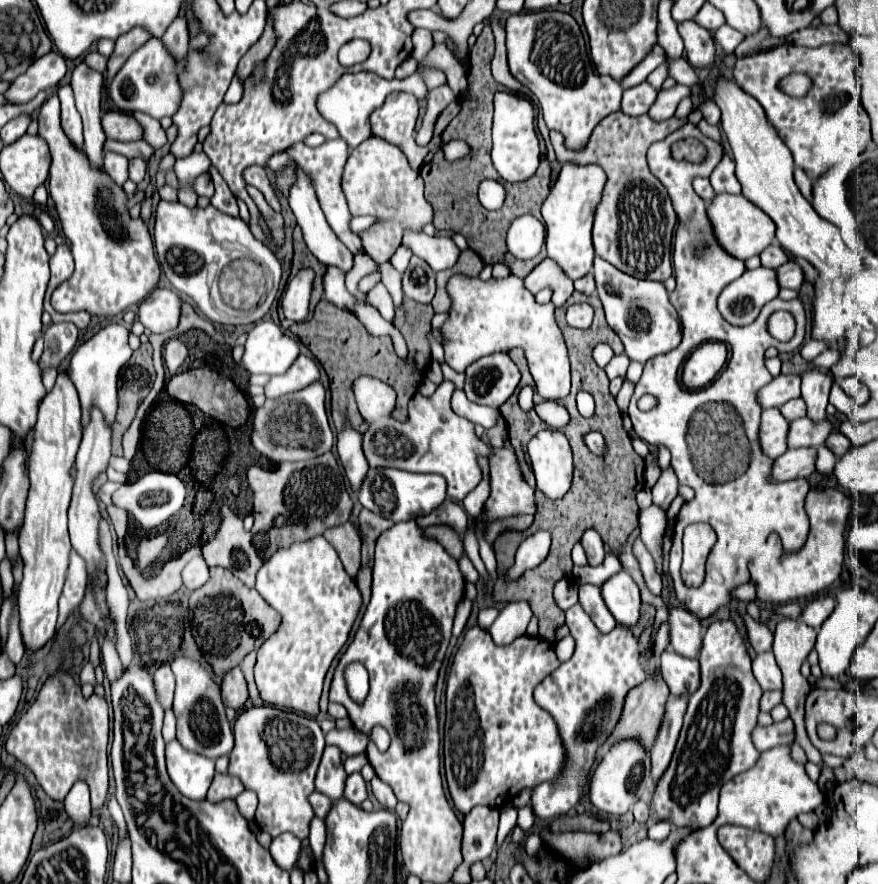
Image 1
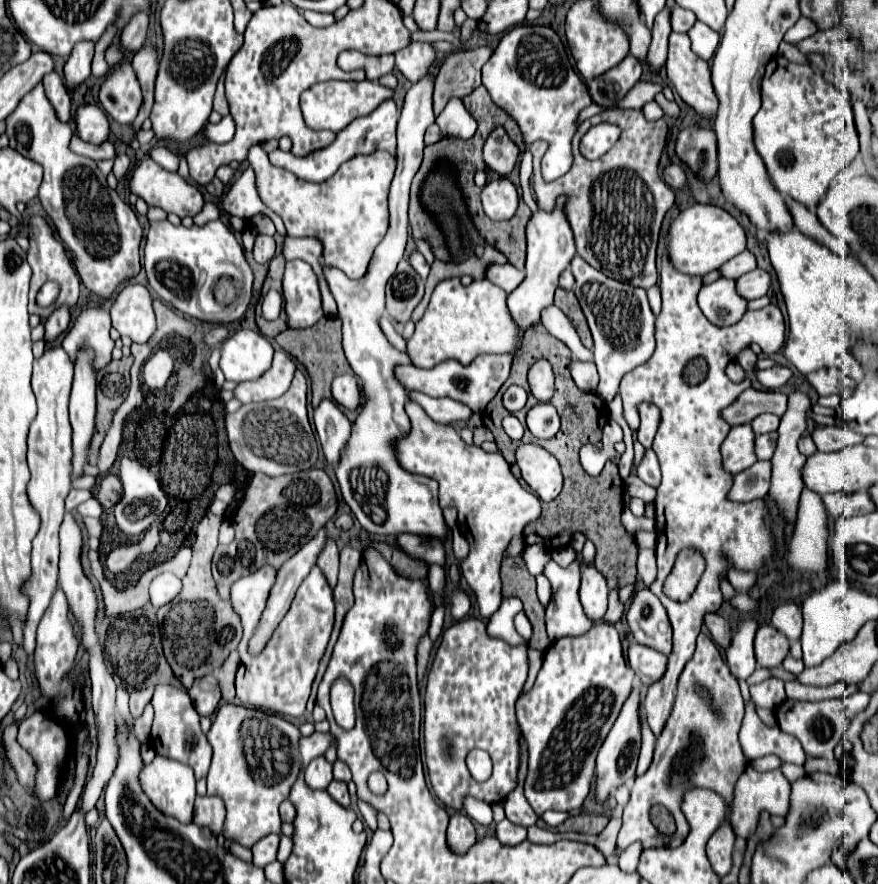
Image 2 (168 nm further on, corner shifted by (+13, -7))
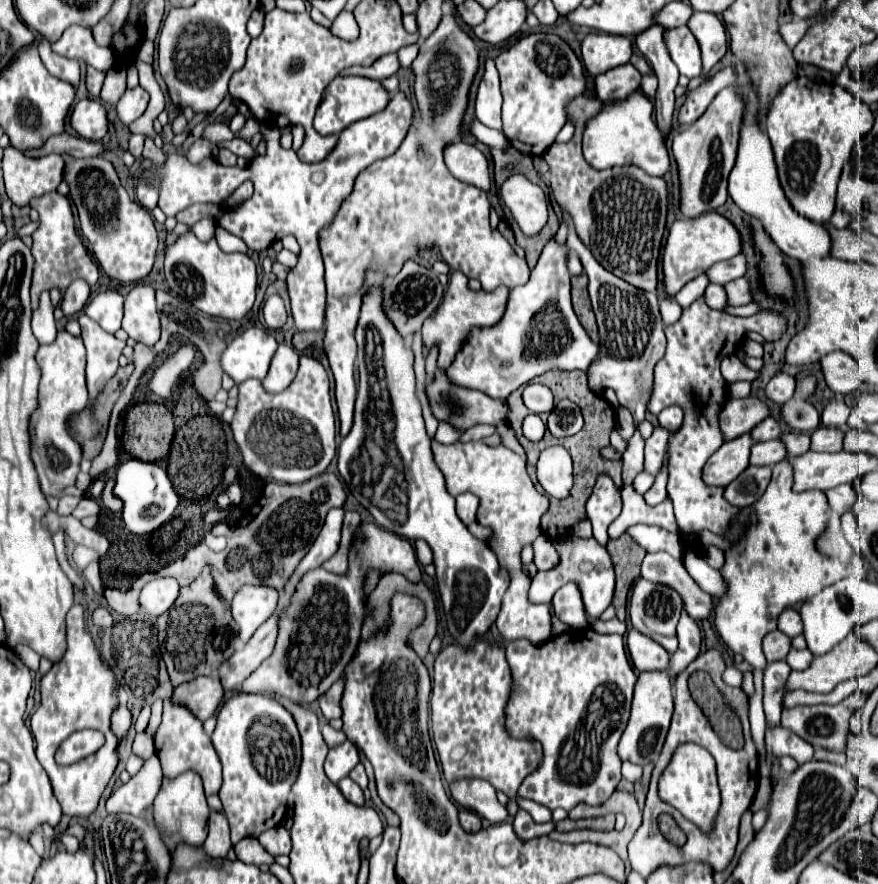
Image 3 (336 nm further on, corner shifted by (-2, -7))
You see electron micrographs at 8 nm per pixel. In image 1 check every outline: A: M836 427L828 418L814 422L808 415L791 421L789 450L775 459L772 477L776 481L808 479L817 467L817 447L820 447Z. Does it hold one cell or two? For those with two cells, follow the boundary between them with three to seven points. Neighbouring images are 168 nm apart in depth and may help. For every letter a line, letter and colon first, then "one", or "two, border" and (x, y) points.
A: two, border (789, 448), (801, 446), (816, 448)

